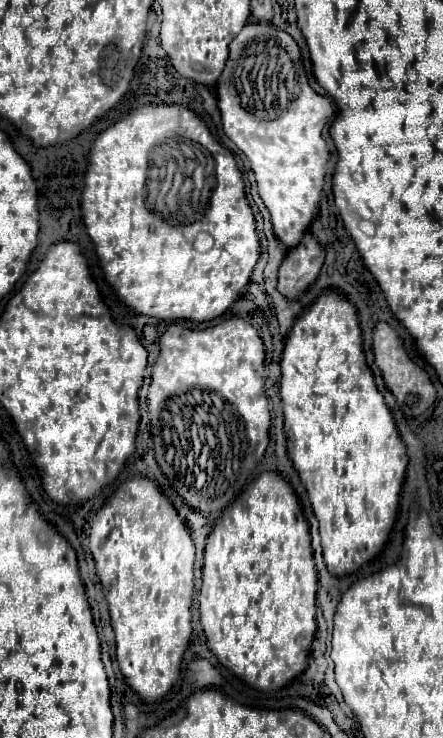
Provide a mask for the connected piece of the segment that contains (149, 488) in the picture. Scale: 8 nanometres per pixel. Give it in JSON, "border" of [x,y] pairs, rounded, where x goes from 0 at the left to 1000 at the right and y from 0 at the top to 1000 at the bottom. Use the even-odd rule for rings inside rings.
{"border":[[[302,646],[302,649],[289,649],[271,657],[271,663],[257,668],[257,673],[217,695],[212,706],[208,706],[208,714],[203,714],[203,749],[208,749],[208,757],[217,763],[217,779],[221,779],[221,787],[230,793],[230,801],[235,801],[235,809],[244,814],[244,828],[248,828],[248,844],[253,844],[253,852],[257,852],[257,860],[262,860],[262,896],[271,901],[271,909],[284,920],[284,925],[293,928],[293,934],[330,953],[348,953],[357,947],[366,947],[384,934],[388,928],[402,923],[402,915],[406,915],[406,898],[411,898],[411,890],[415,890],[415,882],[429,871],[429,860],[433,860],[433,806],[438,806],[438,736],[433,736],[433,728],[429,728],[429,720],[424,714],[415,711],[415,706],[406,703],[406,698],[397,695],[393,684],[375,676],[375,671],[357,663],[357,657],[330,646]]]}

